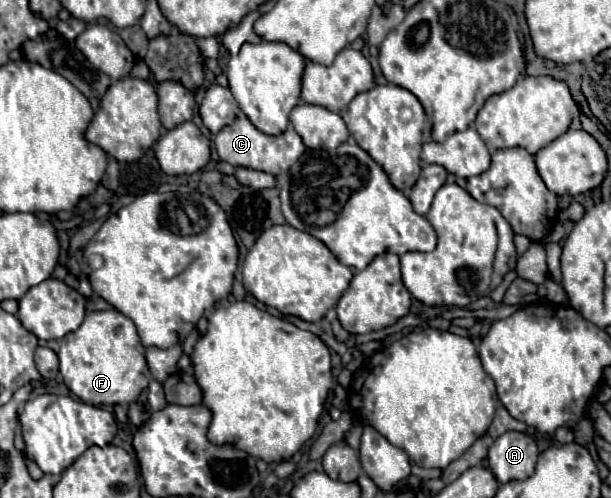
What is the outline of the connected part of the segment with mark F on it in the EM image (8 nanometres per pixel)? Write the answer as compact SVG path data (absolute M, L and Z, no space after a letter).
M90 311L84 323L60 339L60 375L80 401L90 405L130 405L148 387L152 375L134 323L120 311Z

